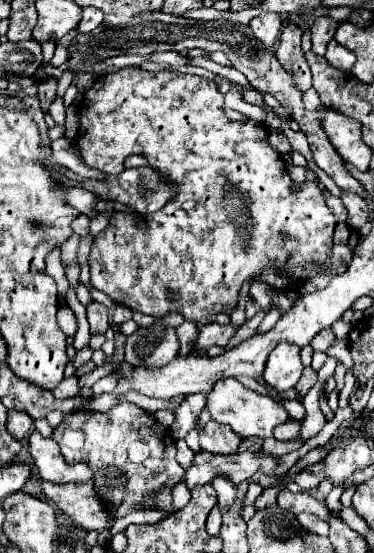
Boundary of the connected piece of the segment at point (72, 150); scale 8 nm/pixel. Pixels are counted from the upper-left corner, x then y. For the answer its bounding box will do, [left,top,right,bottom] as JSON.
[51,138,105,180]

